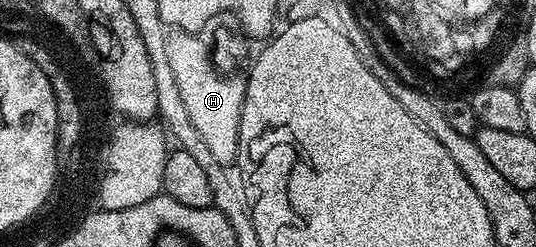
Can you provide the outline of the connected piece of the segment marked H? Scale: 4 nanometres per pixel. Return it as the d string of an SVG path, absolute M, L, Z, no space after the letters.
M178 29L168 30L166 34L165 53L189 120L201 133L201 139L209 153L213 153L213 158L218 163L231 165L239 159L239 126L247 92L246 82L242 78L231 79L235 77L220 71L215 66L212 52L199 40L198 34Z

